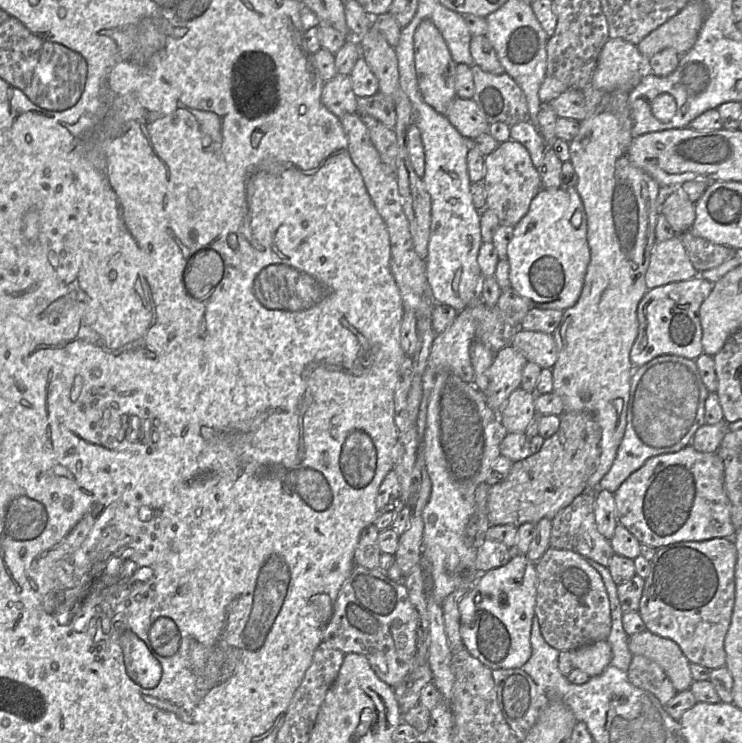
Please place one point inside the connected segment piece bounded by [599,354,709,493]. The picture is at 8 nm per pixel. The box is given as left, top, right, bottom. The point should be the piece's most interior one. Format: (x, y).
(666, 405)

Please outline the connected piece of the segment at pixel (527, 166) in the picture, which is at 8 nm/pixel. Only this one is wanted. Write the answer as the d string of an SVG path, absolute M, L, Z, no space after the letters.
M506 140L485 156L483 185L486 208L493 210L500 225L514 227L528 212L532 199L544 188L538 169L533 165L528 150L520 142Z

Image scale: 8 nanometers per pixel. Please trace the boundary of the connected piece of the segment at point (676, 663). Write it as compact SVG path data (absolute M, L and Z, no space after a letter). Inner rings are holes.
M646 629L629 636L628 646L633 655L642 655L656 662L677 692L690 689L694 681L690 671L691 663L673 640Z

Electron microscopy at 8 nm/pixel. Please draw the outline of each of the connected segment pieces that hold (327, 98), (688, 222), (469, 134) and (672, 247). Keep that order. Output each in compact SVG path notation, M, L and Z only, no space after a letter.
M336 74L325 81L321 101L323 105L338 118L357 112L357 96L352 89L349 75Z
M676 187L665 199L660 212L665 216L676 234L682 234L691 229L695 220L695 206L687 194Z
M454 98L448 106L445 116L466 139L473 139L483 133L488 133L490 124L482 116L472 98Z
M679 235L655 242L645 274L648 290L697 275L698 271L689 260Z

